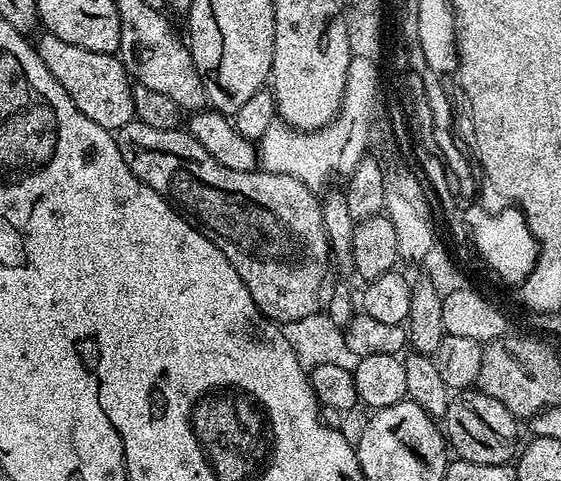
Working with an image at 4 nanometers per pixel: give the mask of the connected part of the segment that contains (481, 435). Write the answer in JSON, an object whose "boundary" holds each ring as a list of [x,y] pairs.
{"boundary":[[[475,388],[457,393],[449,401],[448,410],[442,419],[442,426],[446,431],[447,445],[467,462],[508,464],[517,457],[516,426],[518,426],[518,419],[506,407],[498,404],[498,400],[481,394]]]}

